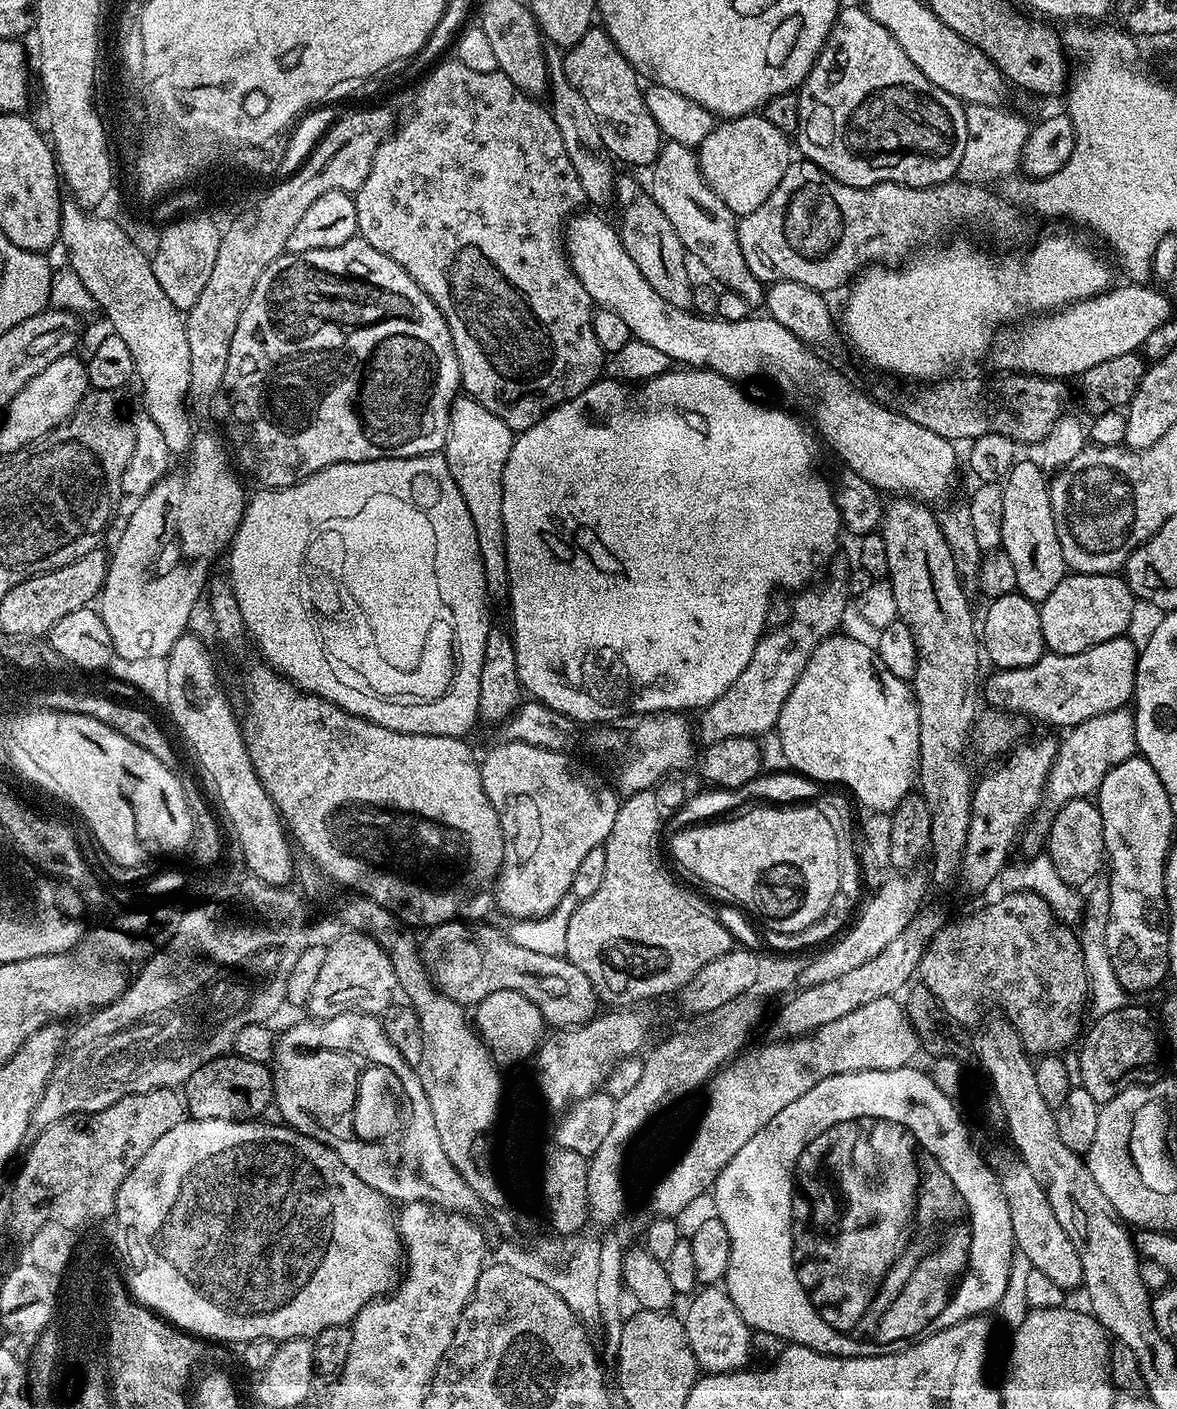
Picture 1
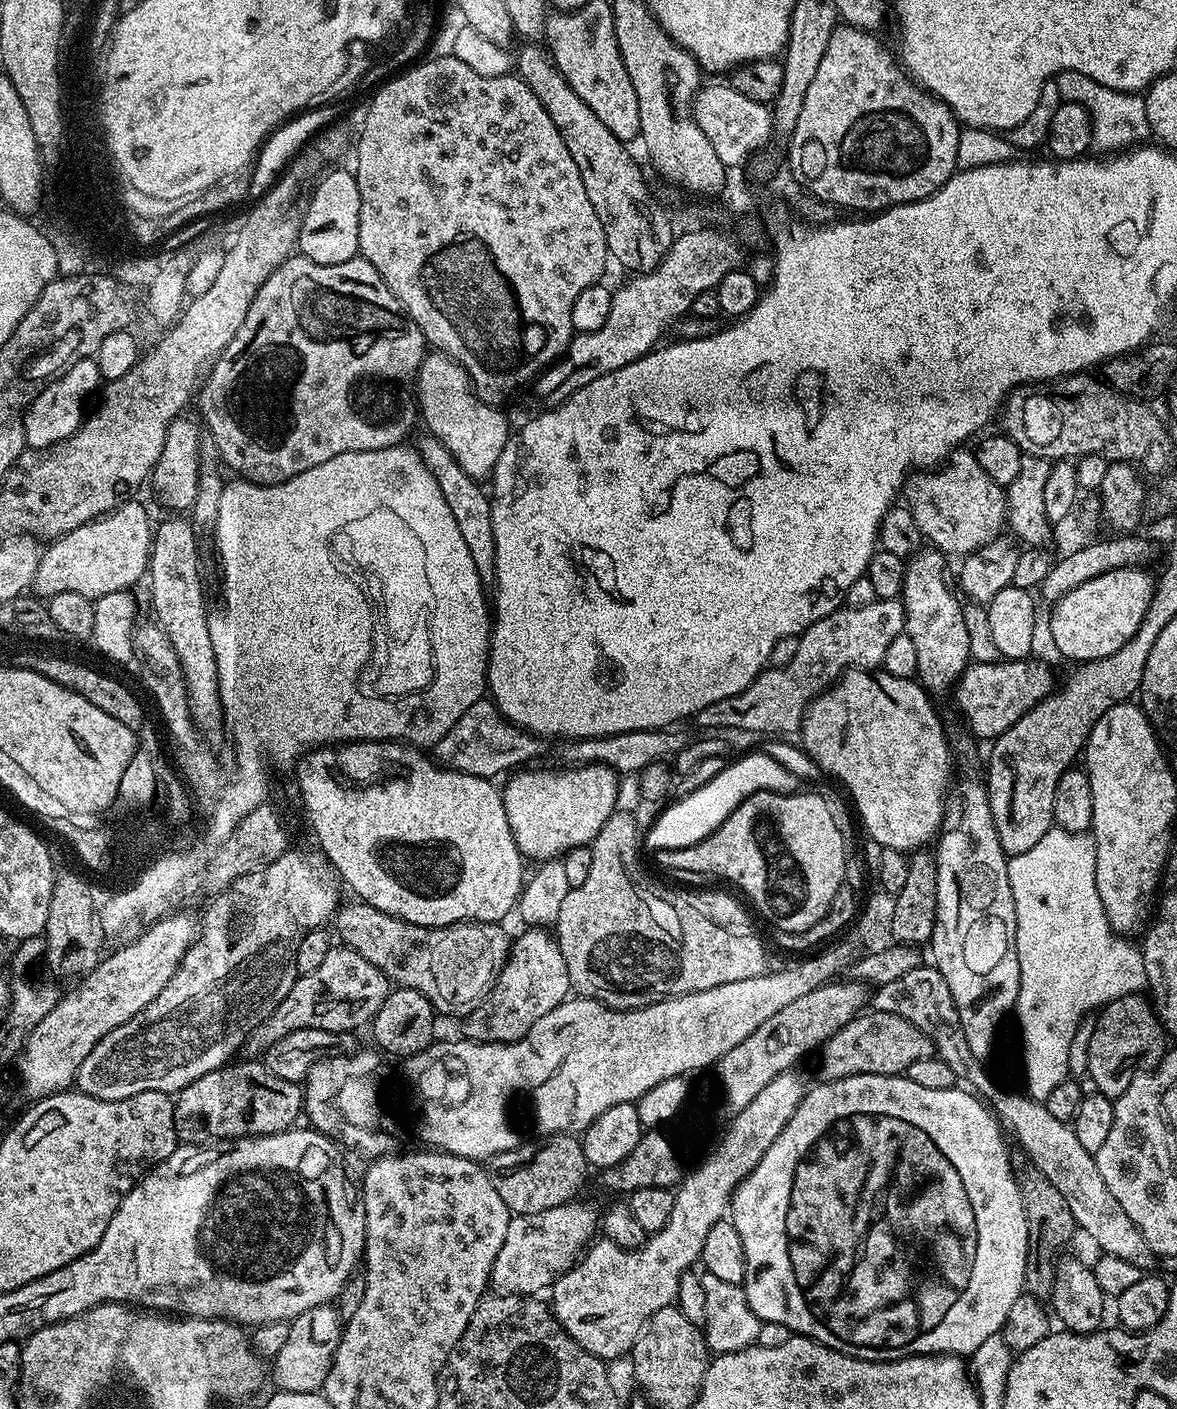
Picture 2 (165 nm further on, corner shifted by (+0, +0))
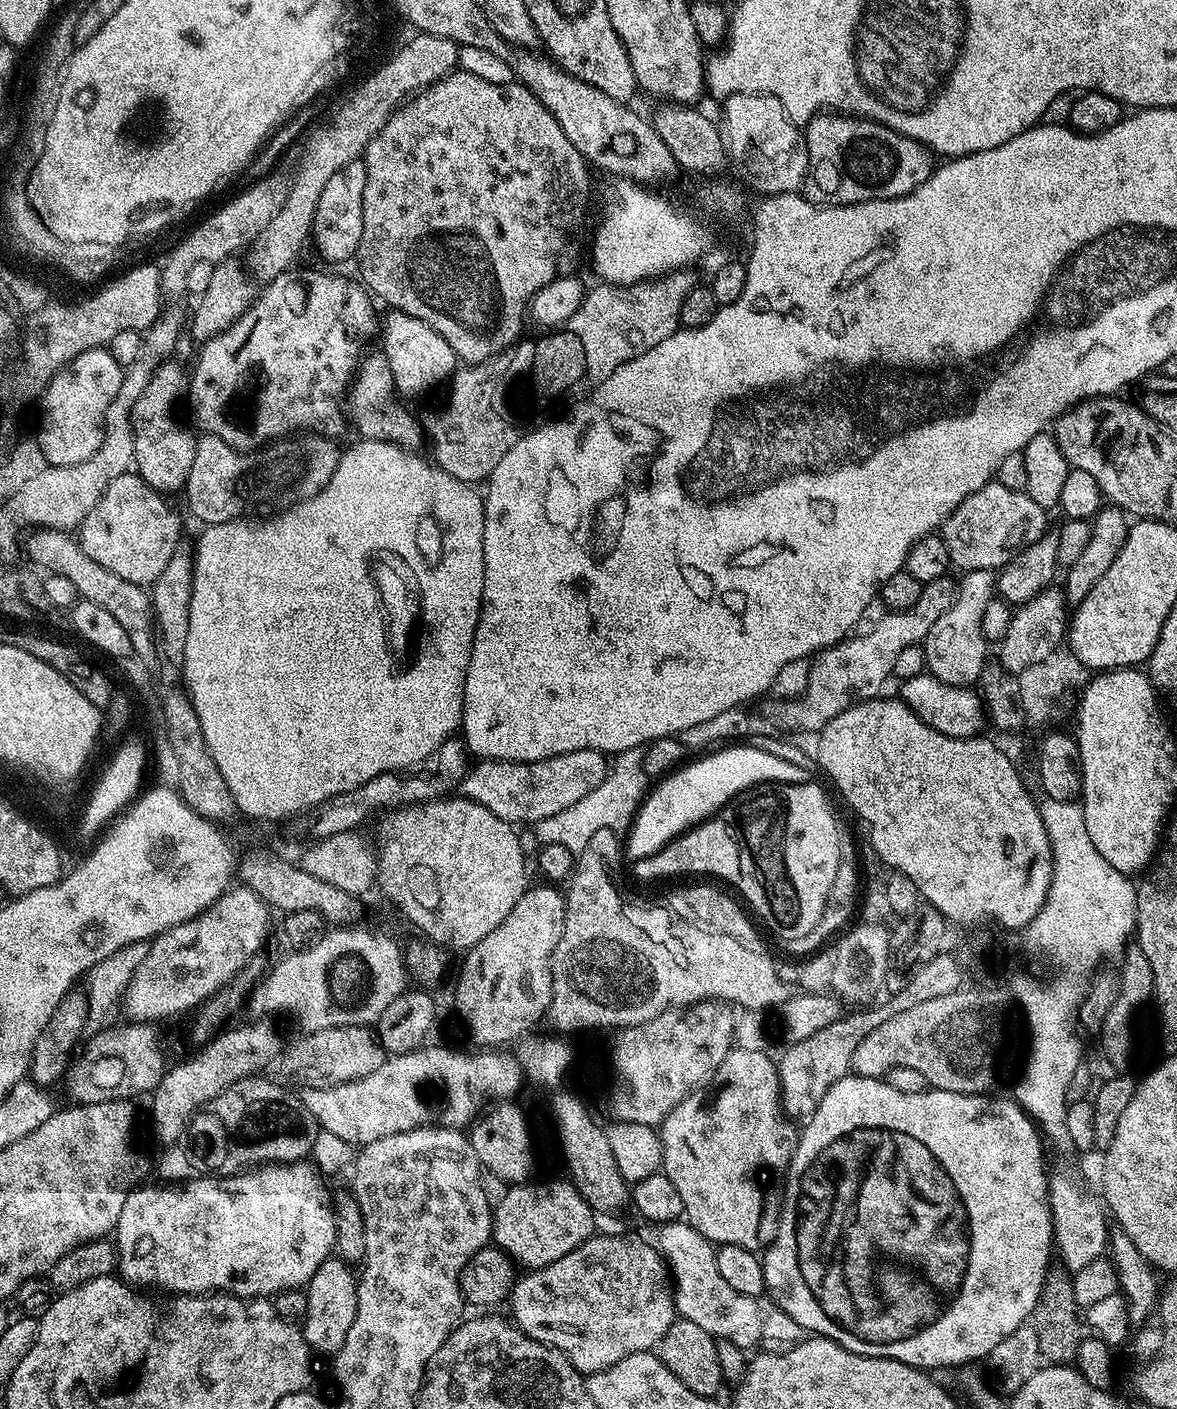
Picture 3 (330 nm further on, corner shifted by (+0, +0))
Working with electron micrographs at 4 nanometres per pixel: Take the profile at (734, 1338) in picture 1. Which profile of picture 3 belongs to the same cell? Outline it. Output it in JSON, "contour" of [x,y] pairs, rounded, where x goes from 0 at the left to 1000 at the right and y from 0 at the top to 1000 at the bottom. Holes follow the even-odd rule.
{"contour":[[[572,867],[570,869],[560,869],[561,874],[556,879],[556,885],[566,895],[566,899],[569,903],[570,911],[573,912],[573,922],[575,932],[580,936],[590,938],[592,941],[596,941],[600,947],[607,948],[609,952],[623,954],[625,957],[642,957],[647,950],[647,938],[649,938],[650,929],[646,928],[647,923],[641,920],[627,918],[613,908],[613,903],[610,902],[610,893],[606,881],[601,880],[597,876],[588,871],[584,867]]]}

